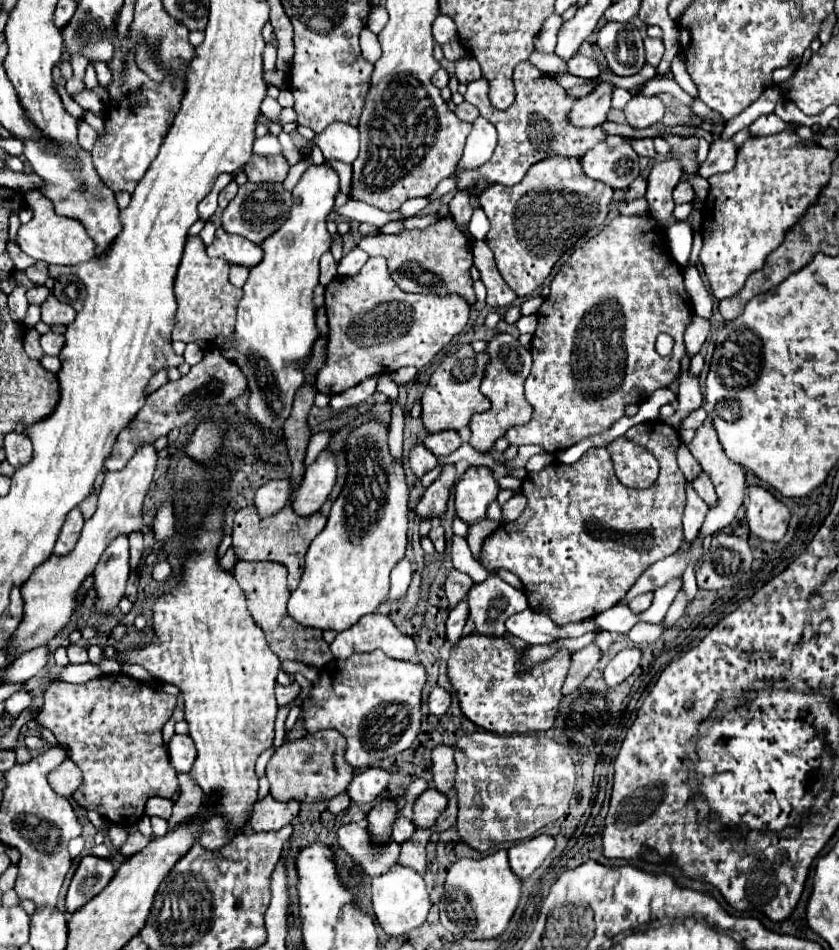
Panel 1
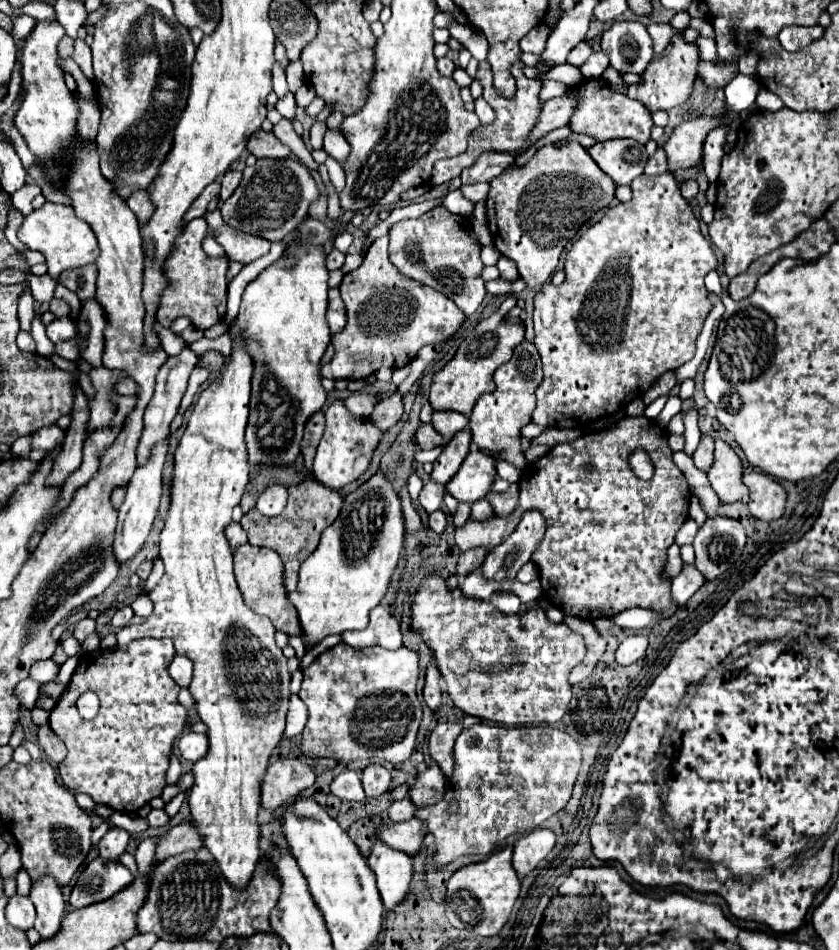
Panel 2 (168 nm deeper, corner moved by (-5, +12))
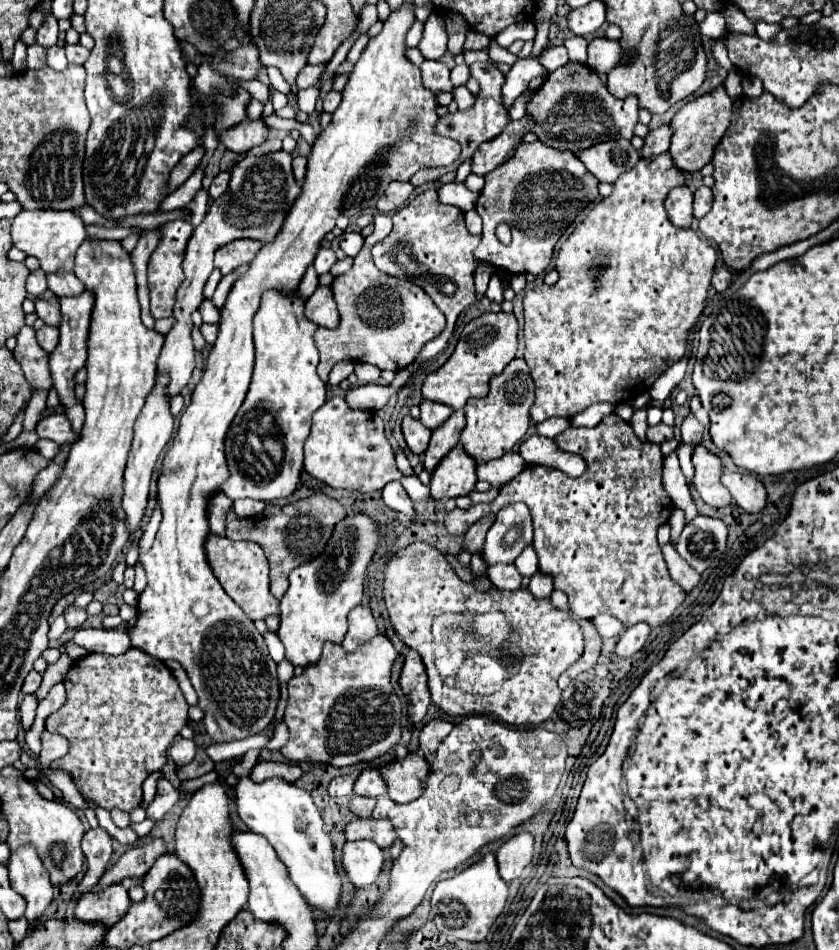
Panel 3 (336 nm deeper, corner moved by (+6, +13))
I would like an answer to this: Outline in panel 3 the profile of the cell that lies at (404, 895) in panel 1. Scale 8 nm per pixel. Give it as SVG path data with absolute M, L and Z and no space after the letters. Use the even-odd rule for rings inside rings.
M349 841L343 845L341 865L349 875L349 881L359 887L369 887L381 873L385 855L373 841Z

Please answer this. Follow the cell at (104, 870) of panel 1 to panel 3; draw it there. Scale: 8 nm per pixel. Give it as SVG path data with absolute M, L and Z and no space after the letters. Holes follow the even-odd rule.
M117 883L97 893L89 891L83 897L79 897L75 905L75 917L85 923L99 923L111 927L115 925L115 921L123 917L123 913L127 913L129 907L131 899L127 895L127 889L121 883Z

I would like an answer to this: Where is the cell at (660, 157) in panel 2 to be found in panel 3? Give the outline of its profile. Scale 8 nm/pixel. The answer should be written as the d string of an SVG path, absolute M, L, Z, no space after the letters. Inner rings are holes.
M665 123L661 127L657 127L655 131L649 131L649 135L645 137L645 145L641 149L643 157L655 157L661 155L669 149L671 143L671 123Z

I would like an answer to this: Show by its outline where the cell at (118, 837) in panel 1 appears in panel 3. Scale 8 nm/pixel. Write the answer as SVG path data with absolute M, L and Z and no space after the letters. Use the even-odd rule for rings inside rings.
M101 827L89 829L83 835L83 853L85 853L89 869L87 869L87 877L83 879L81 889L91 889L99 881L99 877L105 873L105 869L111 861L111 853L113 853L111 835ZM89 875L93 877L91 881L87 881Z

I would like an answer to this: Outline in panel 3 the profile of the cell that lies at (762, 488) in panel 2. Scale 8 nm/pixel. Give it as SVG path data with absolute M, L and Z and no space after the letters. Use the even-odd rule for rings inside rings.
M723 473L721 483L729 489L733 501L747 513L759 513L765 507L767 493L763 483L751 473Z

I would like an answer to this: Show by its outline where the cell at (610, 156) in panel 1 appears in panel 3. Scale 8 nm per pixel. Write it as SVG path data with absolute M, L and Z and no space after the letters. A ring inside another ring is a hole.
M611 139L581 151L579 159L599 181L615 183L619 175L633 169L641 157L627 139Z

